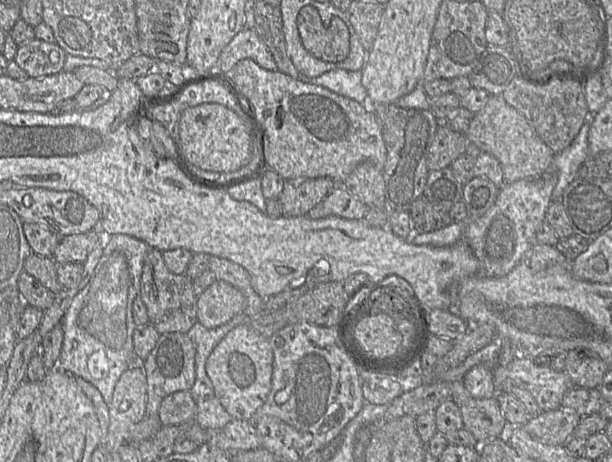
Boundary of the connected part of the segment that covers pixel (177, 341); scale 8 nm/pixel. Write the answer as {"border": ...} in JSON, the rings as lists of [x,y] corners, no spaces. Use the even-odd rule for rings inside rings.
{"border":[[[174,332],[160,335],[143,364],[147,380],[145,417],[159,418],[159,408],[164,398],[178,391],[191,390],[196,377],[195,355],[195,345],[187,334]]]}

